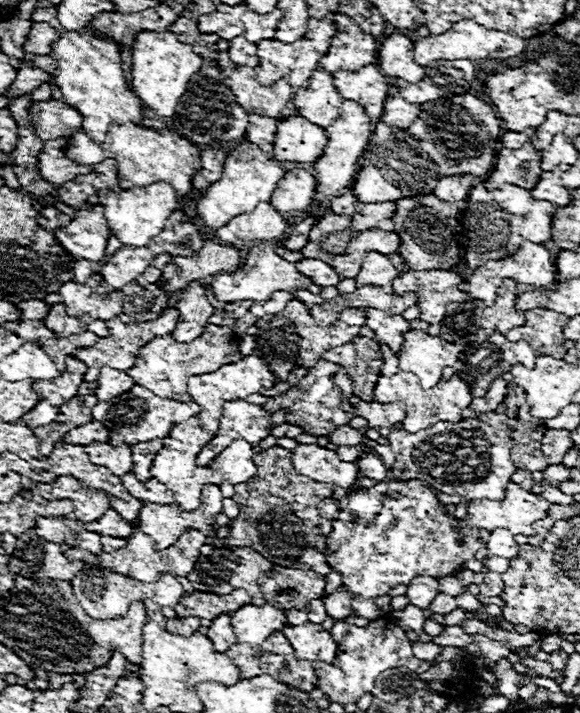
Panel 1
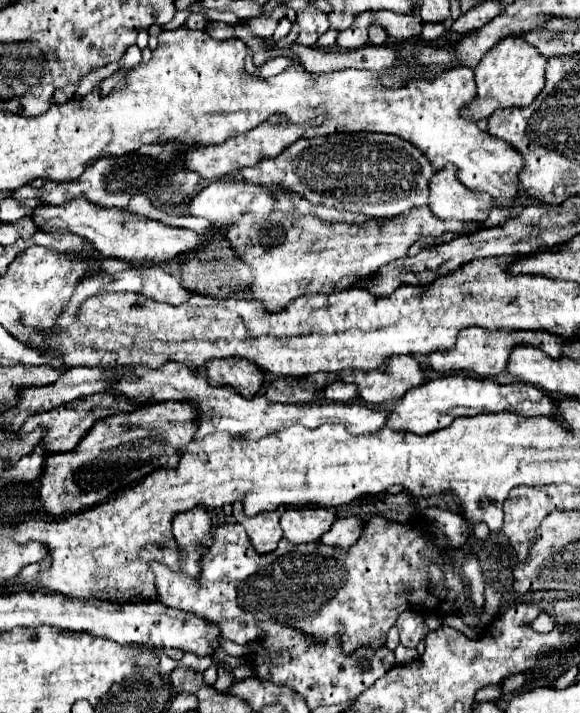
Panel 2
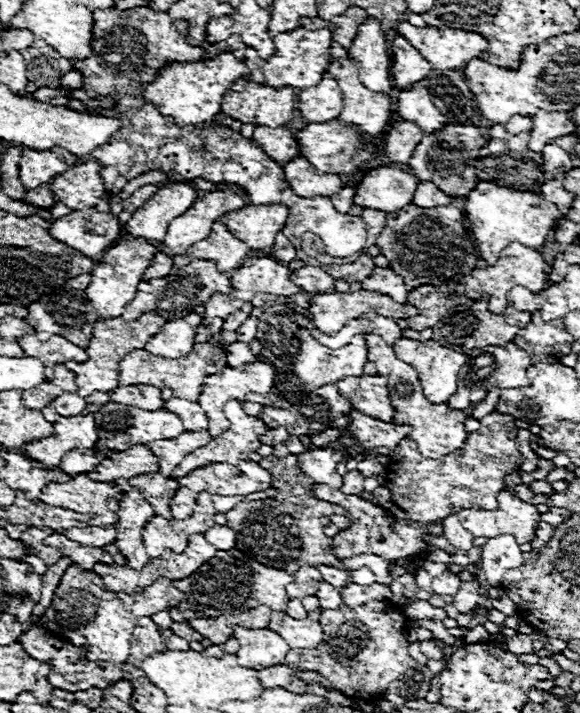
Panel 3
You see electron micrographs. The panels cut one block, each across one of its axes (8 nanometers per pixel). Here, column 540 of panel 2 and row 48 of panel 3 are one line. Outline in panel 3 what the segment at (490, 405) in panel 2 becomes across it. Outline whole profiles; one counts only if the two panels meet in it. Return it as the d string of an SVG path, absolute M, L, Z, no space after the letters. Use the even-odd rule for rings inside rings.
M394 36L390 44L390 60L392 60L392 78L398 88L410 88L412 84L420 82L422 78L428 76L432 66L422 58L422 54L406 42L404 36Z

